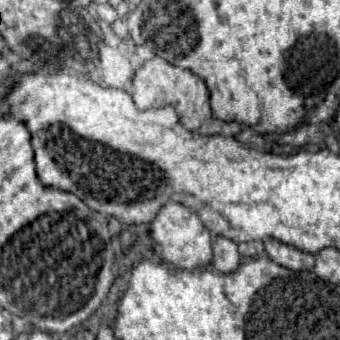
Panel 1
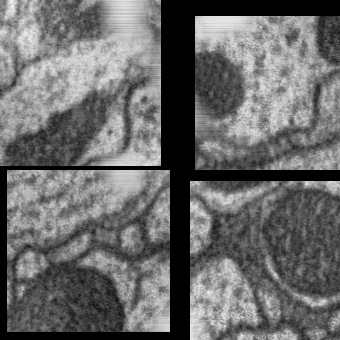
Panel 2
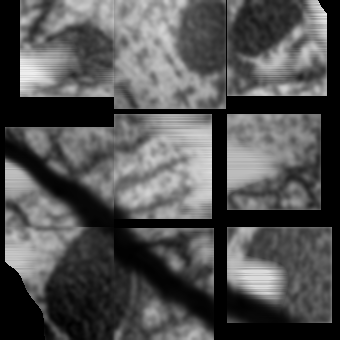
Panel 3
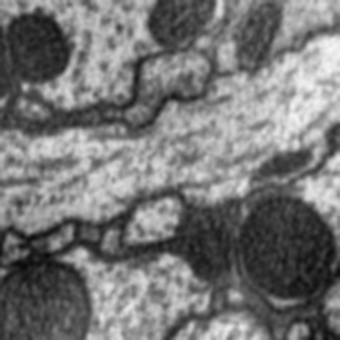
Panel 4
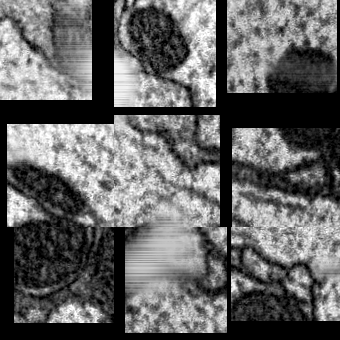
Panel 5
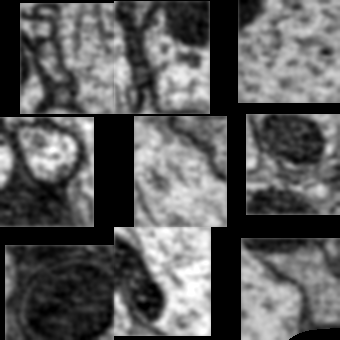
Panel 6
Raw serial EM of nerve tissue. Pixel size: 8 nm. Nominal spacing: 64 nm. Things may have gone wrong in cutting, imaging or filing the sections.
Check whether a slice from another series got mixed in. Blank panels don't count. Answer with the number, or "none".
none

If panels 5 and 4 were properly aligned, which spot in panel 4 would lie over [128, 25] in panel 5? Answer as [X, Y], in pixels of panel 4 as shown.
[211, 6]

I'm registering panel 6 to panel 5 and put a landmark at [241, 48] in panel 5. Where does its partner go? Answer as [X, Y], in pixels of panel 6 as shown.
[262, 61]

